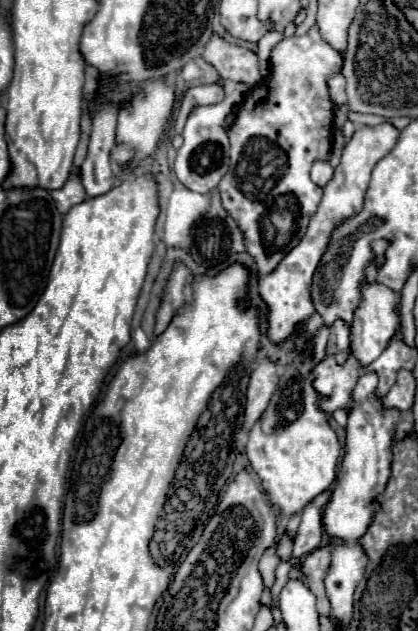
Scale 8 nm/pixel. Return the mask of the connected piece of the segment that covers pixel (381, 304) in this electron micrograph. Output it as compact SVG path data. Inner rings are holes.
M364 285L362 287L362 305L354 313L354 323L350 329L350 347L354 355L358 357L358 361L362 361L364 365L374 361L382 353L382 349L386 349L390 337L394 335L400 323L400 315L396 311L398 301L400 301L400 295L390 291L384 285Z

